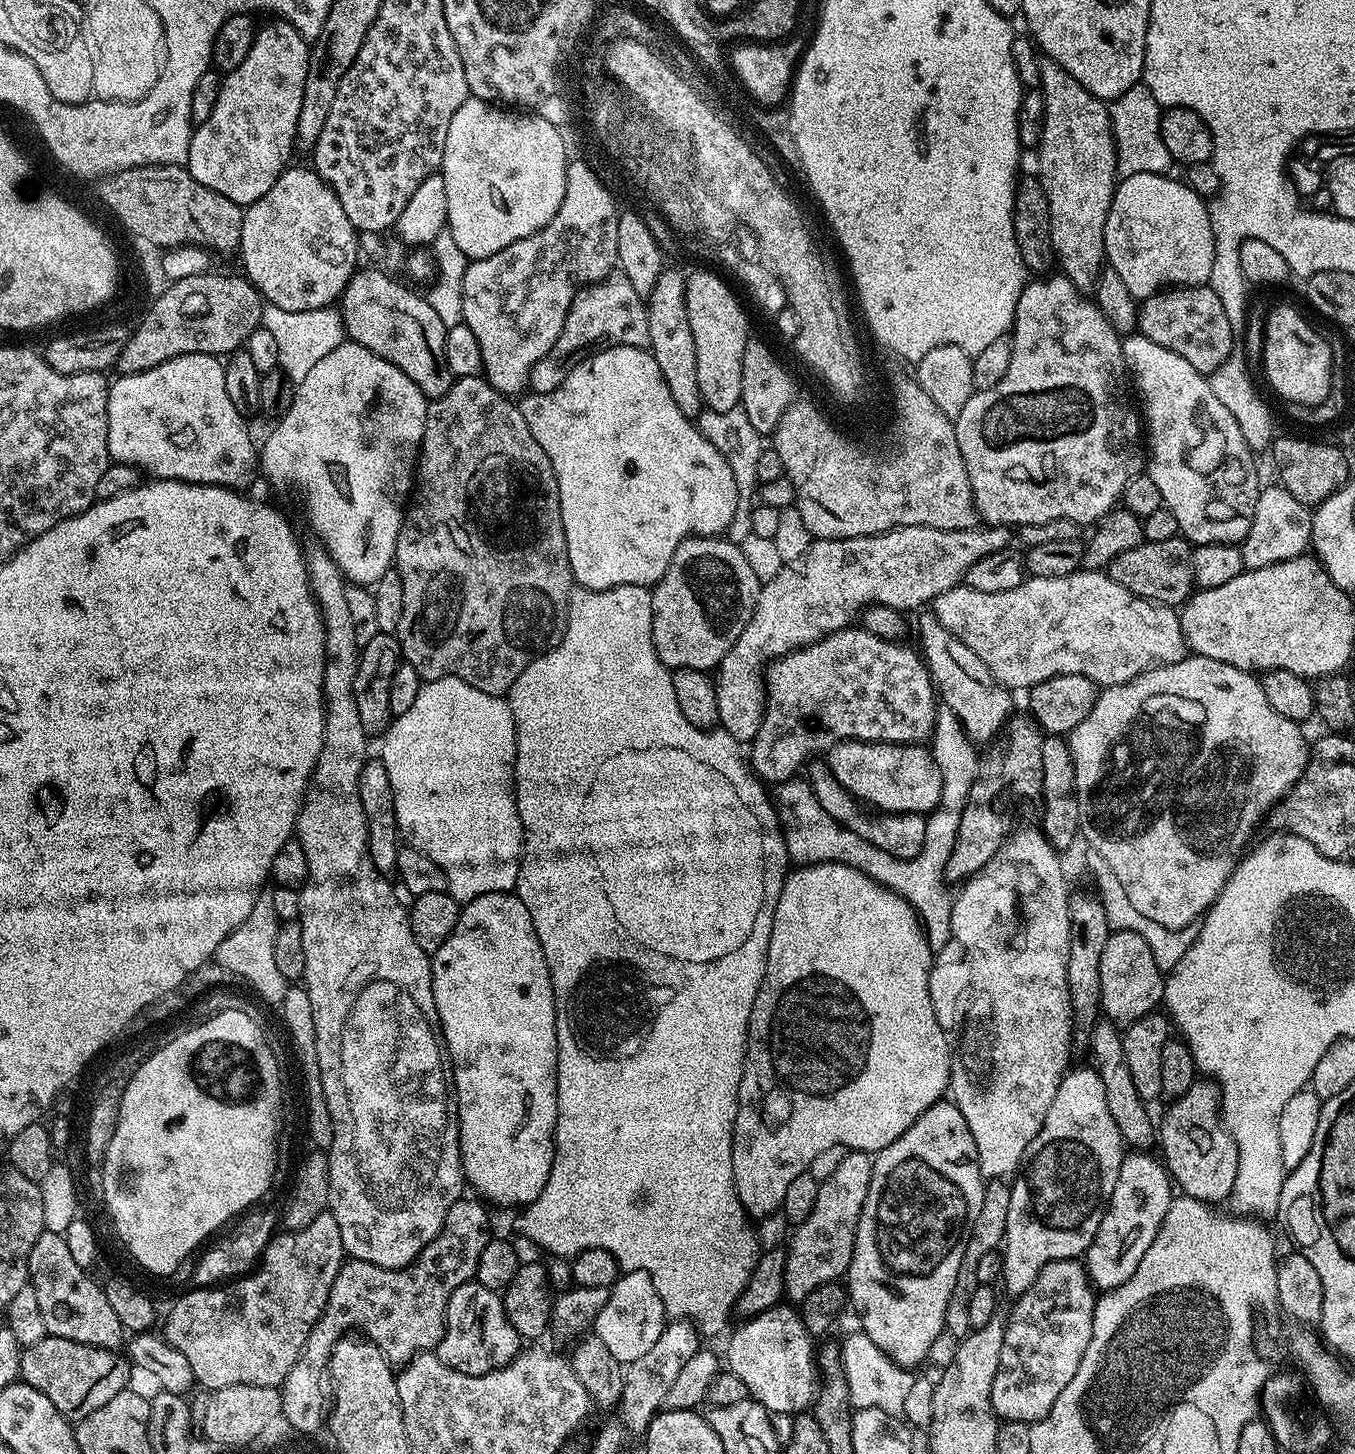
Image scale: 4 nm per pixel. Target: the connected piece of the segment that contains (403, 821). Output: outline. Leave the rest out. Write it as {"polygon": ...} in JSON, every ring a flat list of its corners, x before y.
{"polygon":[[447,676,446,678,429,680,421,683,418,698,414,698,410,710,406,710,406,714,395,717,389,723,382,739,384,739,384,745,378,752,378,759,386,766,386,774,390,774,390,790,394,790,394,810,398,818,400,835,406,841,407,847,426,854,426,858,431,858,434,862,438,862,438,866,442,866,442,874,446,874,446,882,448,883,447,892,461,906,469,904,474,898,482,898,482,894,513,891,516,887,516,879,519,877,520,860,524,851,524,828,516,805,515,758,517,738,514,714,510,710,507,699,504,696,486,694,482,690,462,682,462,678]]}

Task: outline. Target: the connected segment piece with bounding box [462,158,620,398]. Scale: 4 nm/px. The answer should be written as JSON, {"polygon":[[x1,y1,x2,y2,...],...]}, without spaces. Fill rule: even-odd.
{"polygon":[[572,158,569,159,568,169,566,170,566,194,562,198,562,206,554,214,554,218,550,218,550,222,546,222,546,226,542,226,542,230,538,230,534,234,530,234,518,242,510,242,510,246,506,246,506,250,498,250,498,254,490,254,490,258,482,258,481,260,474,260,469,263,466,274,462,278,463,327,468,328,470,334,474,334,474,338,478,338,482,375,489,384,494,386,494,390,498,390,509,398,519,397,521,393,529,387,532,371,534,370,536,363,552,349,554,342,558,342,558,338,562,334,564,323,568,317,568,311,572,308,572,303,574,302,577,293,580,292,581,289,587,288,589,285,599,284,617,271,619,221,620,212,618,211,618,207,616,208,616,200,612,197,611,190,600,181,599,174,596,173,586,161]]}

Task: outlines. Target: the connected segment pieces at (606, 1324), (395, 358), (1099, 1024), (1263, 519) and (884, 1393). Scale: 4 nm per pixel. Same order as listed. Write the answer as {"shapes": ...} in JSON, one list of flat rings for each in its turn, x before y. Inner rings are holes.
{"shapes":[[[632,1271,623,1273,609,1289,607,1304,599,1312,592,1330,609,1347,610,1354,613,1354,614,1358,621,1364,628,1365,652,1349,652,1345,660,1338,667,1322,668,1315,662,1306,661,1298,658,1297,658,1292,654,1289,653,1280,645,1271]],[[364,266,357,270,338,301,338,311,344,321,347,339,362,346,378,358,398,366,410,382,422,390,429,401,436,400,454,383,448,368,444,347,446,329,438,310,420,293,396,281,395,275,381,272,379,268]],[[1107,1018,1097,1019,1088,1036,1088,1048,1092,1051,1091,1063,1099,1073,1106,1086,1106,1102,1110,1106,1110,1114,1114,1114,1114,1122,1122,1134,1125,1145,1148,1146,1153,1143,1154,1120,1148,1117,1149,1105,1134,1090,1134,1078,1130,1078,1130,1065,1126,1063,1126,1050,1121,1029],[1089,1035,1089,1036,1088,1036]],[[1273,482,1269,488,1268,485,1261,487,1250,530,1239,545,1245,569,1274,566,1278,562,1293,560,1295,556,1305,555,1311,543,1312,512,1309,505,1298,502,1298,498,1294,498,1294,494,1279,483]],[[856,1330,853,1336,845,1338,842,1363,848,1383,848,1398,853,1409,880,1408,883,1412,903,1413,904,1403,907,1402,916,1380,908,1373,911,1371,905,1365,888,1356,862,1330]]]}

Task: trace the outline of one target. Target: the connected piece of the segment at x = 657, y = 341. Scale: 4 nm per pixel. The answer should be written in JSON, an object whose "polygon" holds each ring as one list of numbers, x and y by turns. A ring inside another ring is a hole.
{"polygon":[[672,266,665,267,658,282,654,282,654,290,647,296,646,303,652,357,658,362,658,370,662,370,662,378,666,378,670,398,678,402,678,410,682,410,686,417,695,418,704,408,704,400,698,390,698,354,694,334,690,328,690,318,686,316,686,284,683,271,680,273]]}

